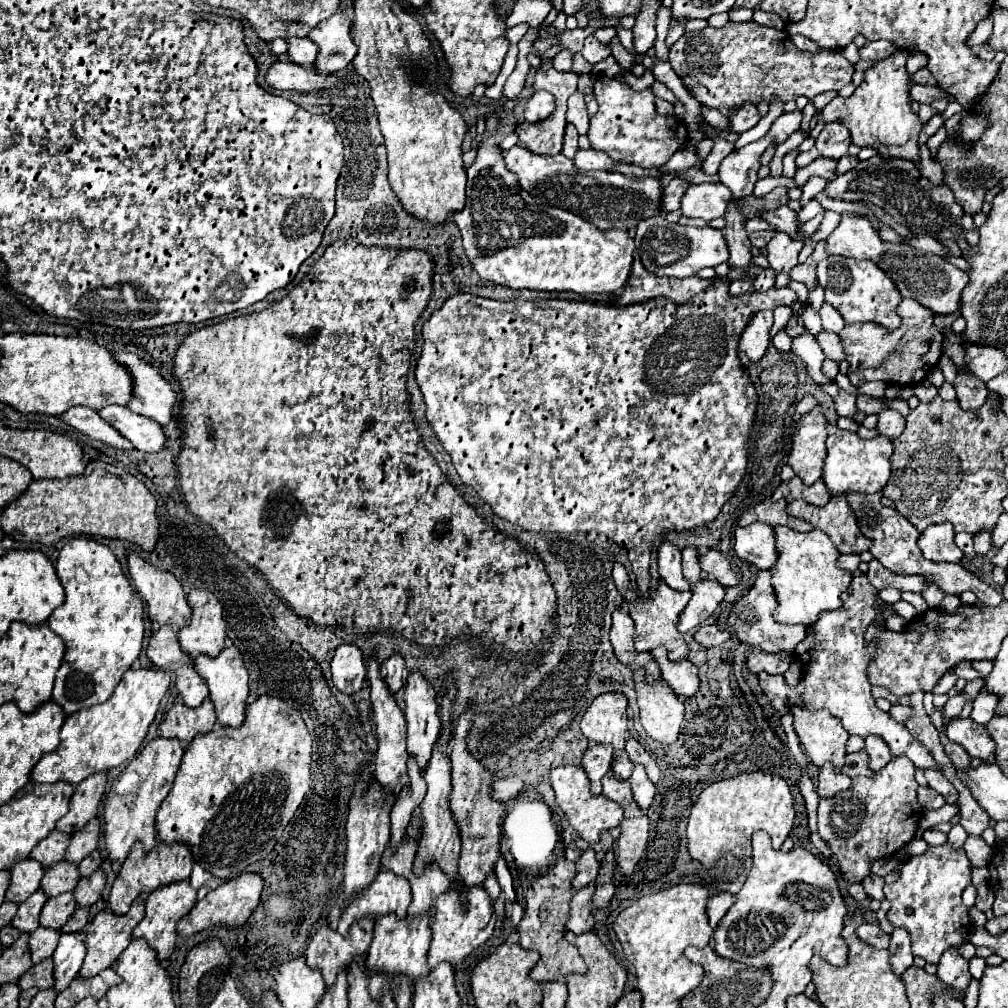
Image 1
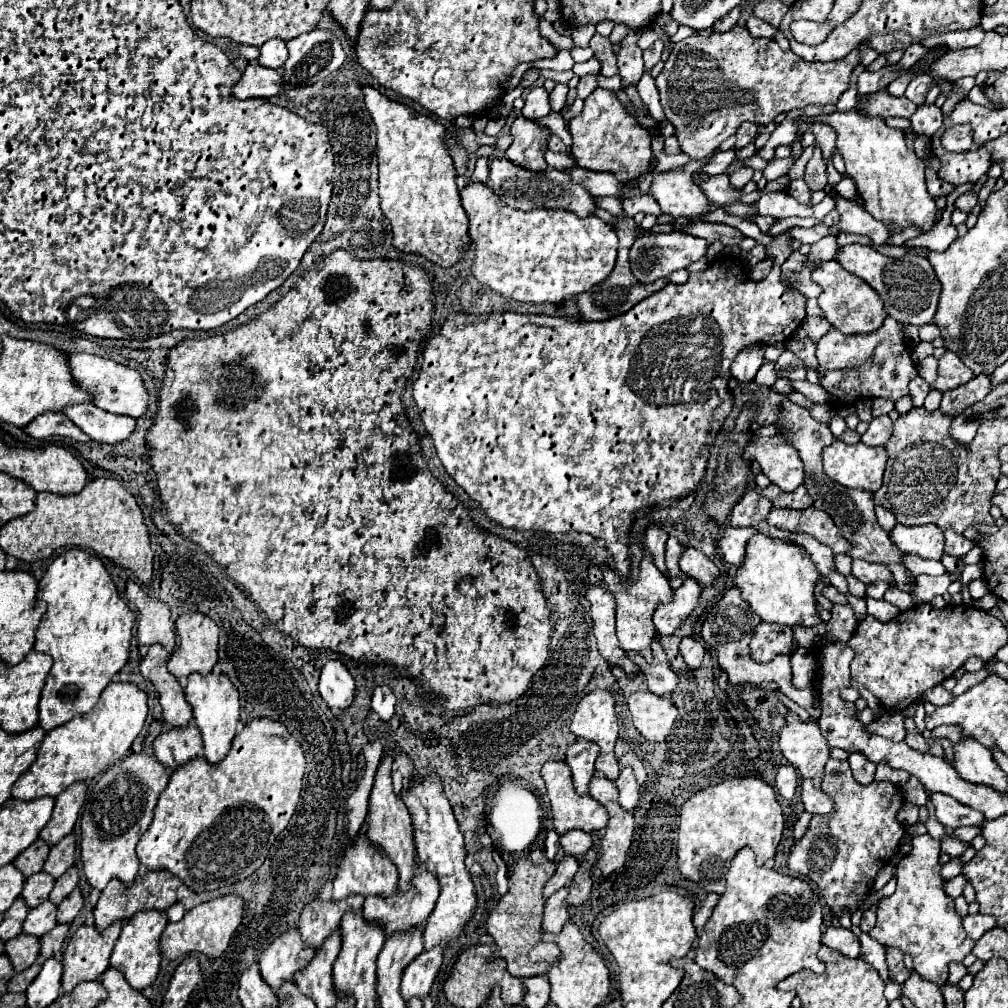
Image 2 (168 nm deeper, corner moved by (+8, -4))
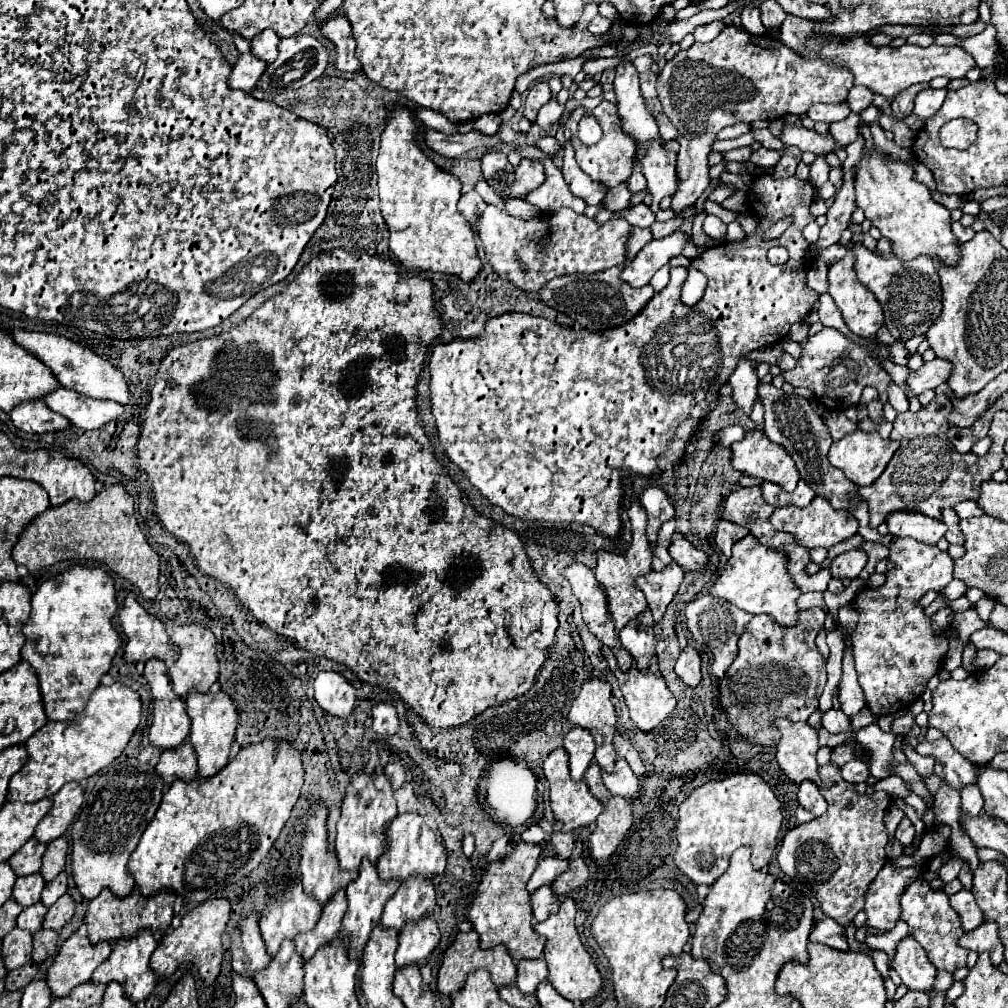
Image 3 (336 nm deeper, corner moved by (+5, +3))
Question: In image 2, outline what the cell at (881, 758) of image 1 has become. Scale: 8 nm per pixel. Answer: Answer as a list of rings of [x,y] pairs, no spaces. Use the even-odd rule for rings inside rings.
[[[852,752],[848,756],[848,762],[850,762],[850,770],[854,774],[854,778],[860,782],[860,784],[870,784],[874,780],[874,774],[876,774],[876,764],[872,764],[866,756],[860,756],[860,752]]]

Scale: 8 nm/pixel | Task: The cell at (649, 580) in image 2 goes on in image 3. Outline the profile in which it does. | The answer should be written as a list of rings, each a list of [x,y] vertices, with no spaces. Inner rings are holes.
[[[631,499],[631,507],[629,507],[629,519],[631,519],[631,533],[633,533],[633,543],[631,547],[621,553],[609,553],[609,551],[599,551],[597,553],[597,565],[593,569],[595,579],[599,581],[599,585],[603,587],[605,595],[607,595],[607,603],[609,603],[609,613],[615,621],[615,631],[619,633],[631,619],[635,619],[639,613],[643,613],[647,609],[647,601],[645,595],[635,587],[635,579],[639,575],[645,575],[651,571],[651,545],[647,541],[645,535],[645,527],[647,527],[647,517],[645,517],[645,509],[639,503],[639,499]]]

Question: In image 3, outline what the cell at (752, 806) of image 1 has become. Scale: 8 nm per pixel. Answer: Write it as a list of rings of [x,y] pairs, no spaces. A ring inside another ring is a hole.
[[[735,773],[721,781],[709,781],[703,787],[697,787],[685,801],[679,805],[677,811],[677,851],[675,851],[675,865],[677,869],[689,877],[693,883],[711,885],[729,865],[729,857],[735,849],[750,846],[752,848],[752,866],[760,870],[771,861],[771,855],[777,845],[777,835],[781,829],[781,803],[771,791],[771,787],[753,773]]]

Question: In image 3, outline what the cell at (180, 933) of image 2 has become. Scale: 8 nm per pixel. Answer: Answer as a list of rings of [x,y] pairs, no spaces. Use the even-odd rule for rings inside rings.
[[[211,899],[211,901],[205,901],[203,905],[195,907],[193,911],[189,911],[181,919],[179,929],[173,929],[171,935],[165,935],[161,939],[161,945],[157,945],[157,949],[151,957],[151,963],[149,963],[153,973],[167,979],[179,969],[179,965],[193,963],[199,969],[201,979],[207,985],[213,985],[213,981],[219,975],[219,965],[221,965],[221,955],[223,955],[221,937],[225,933],[227,921],[229,921],[229,909],[231,909],[231,905],[227,899]]]

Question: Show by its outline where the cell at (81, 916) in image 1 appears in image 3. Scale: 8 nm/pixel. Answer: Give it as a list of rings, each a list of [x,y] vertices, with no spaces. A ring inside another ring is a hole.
[[[39,929],[33,935],[31,961],[43,963],[47,957],[55,955],[55,951],[57,951],[57,931],[53,931],[53,929]]]

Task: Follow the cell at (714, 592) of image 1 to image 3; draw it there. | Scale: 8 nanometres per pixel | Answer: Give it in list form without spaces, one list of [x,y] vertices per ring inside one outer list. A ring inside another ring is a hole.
[[[675,563],[667,565],[667,569],[663,571],[653,571],[647,573],[643,577],[635,579],[637,589],[641,589],[645,593],[647,605],[655,617],[655,621],[661,621],[667,605],[671,603],[673,595],[677,593],[679,585],[683,581],[683,569]]]

